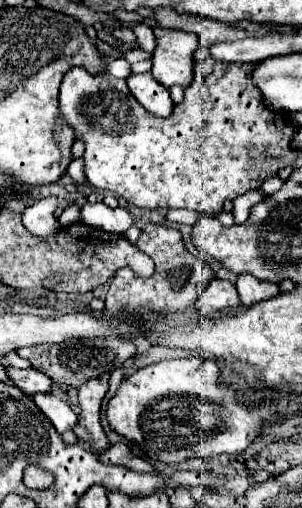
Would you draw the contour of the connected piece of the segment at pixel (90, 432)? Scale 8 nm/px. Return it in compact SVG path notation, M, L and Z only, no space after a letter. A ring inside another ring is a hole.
M94 378L82 384L78 392L80 416L78 416L78 426L74 426L74 434L78 436L78 440L90 444L90 448L98 454L110 444L100 424L100 406L106 390L108 390L108 382Z

